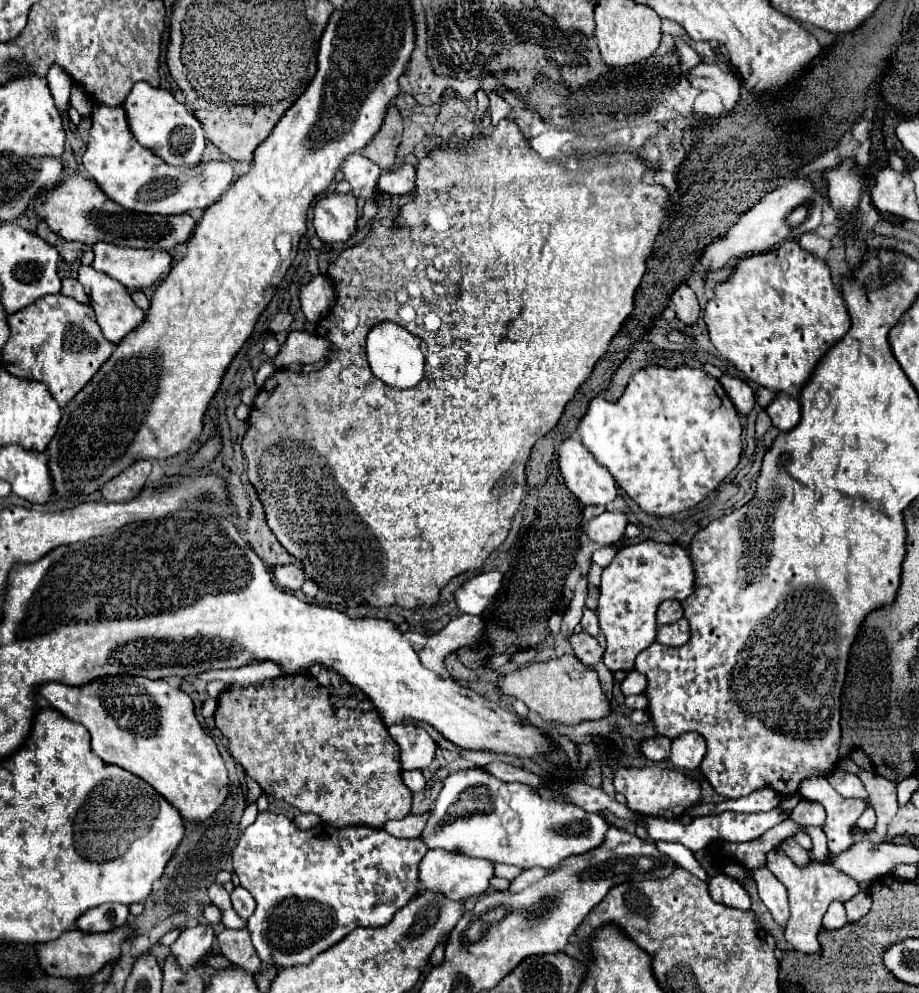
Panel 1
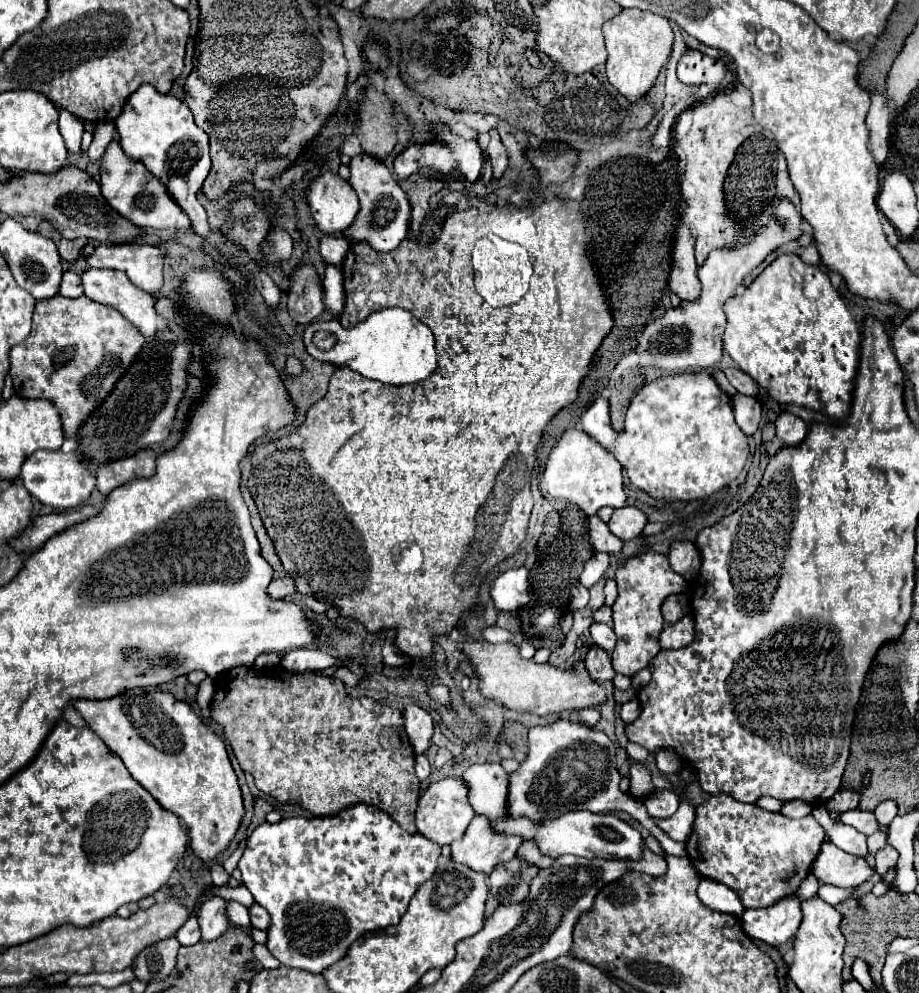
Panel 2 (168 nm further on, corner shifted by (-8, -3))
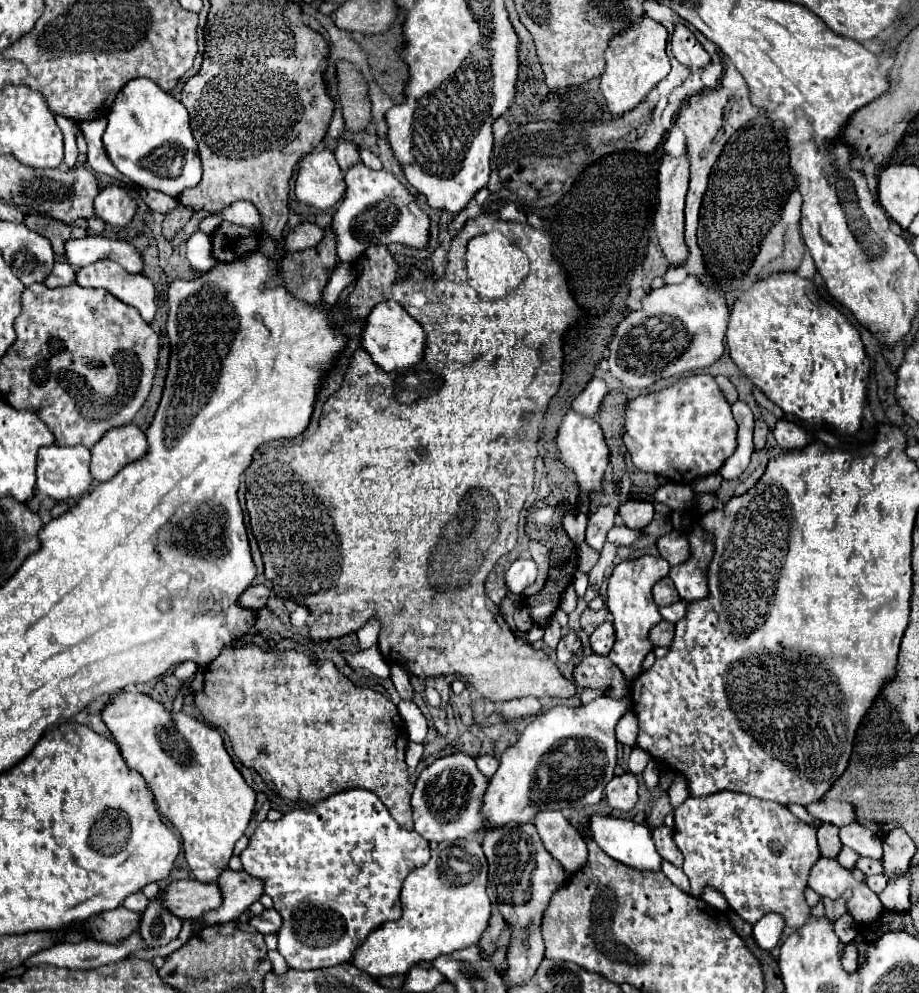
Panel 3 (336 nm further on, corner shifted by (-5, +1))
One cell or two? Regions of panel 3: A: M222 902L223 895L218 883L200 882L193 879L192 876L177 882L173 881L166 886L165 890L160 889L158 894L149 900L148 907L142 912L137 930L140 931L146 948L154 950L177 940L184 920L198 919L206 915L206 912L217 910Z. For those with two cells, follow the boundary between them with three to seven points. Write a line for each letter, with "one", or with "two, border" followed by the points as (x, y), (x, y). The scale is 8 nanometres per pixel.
A: two, border (165, 890), (162, 902), (183, 920)

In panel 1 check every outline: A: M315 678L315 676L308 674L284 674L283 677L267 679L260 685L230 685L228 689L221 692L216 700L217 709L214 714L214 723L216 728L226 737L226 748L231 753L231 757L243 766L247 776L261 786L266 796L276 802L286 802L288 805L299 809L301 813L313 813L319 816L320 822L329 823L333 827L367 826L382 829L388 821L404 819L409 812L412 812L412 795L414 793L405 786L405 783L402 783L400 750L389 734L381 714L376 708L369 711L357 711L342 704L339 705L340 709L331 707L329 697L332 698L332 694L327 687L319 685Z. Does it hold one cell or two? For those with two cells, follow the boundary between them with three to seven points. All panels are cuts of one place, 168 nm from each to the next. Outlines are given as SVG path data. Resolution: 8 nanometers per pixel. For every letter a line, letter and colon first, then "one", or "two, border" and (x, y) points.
A: one

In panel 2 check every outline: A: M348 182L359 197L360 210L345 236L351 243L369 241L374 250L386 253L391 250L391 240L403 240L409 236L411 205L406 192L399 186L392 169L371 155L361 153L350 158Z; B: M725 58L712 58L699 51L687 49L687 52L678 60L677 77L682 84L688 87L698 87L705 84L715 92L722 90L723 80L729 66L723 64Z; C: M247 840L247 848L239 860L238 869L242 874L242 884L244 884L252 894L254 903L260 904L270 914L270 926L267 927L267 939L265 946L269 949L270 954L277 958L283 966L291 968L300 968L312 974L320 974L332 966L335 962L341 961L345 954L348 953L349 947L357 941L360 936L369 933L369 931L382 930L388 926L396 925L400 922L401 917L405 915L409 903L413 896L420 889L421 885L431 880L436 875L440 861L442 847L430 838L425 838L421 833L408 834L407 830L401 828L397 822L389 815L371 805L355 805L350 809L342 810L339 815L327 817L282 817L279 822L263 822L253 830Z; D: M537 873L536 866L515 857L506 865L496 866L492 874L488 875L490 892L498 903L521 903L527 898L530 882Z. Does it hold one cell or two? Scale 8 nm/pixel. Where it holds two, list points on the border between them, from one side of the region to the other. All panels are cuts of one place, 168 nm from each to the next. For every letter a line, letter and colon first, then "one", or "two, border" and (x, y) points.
A: one
B: one
C: one
D: one

